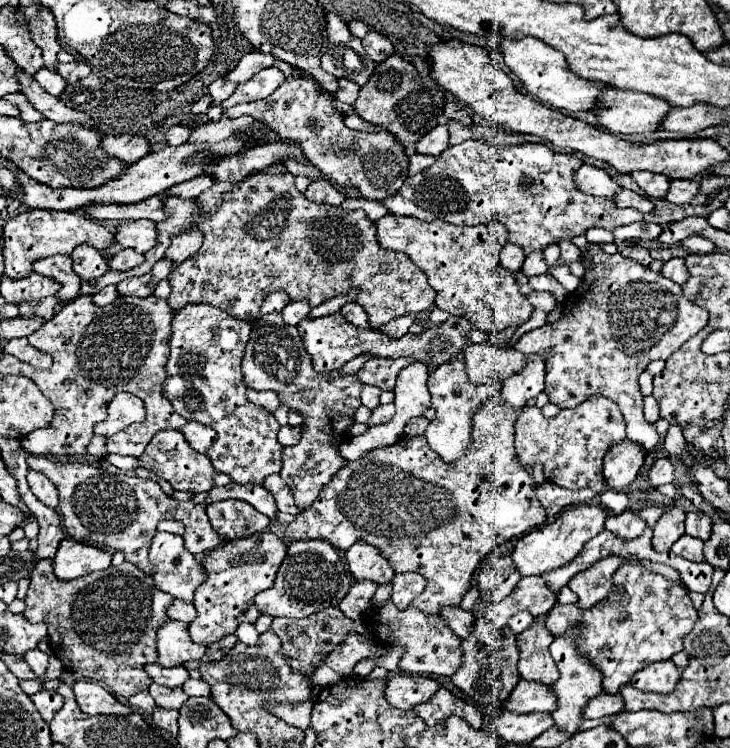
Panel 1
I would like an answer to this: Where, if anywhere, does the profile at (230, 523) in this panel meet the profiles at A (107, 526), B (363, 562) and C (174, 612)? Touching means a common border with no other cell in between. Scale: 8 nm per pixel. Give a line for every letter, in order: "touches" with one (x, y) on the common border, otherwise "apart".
A: touches (211, 524)
B: apart
C: apart

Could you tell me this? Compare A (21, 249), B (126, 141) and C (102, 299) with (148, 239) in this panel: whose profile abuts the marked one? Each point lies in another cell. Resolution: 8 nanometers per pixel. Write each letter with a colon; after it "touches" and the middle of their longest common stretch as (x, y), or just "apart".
A: touches (110, 245)
B: apart
C: apart

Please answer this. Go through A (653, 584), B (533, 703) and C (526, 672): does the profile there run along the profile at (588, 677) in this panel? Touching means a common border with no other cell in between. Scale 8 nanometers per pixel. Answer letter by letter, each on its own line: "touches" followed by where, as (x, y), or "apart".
A: touches (584, 657)
B: touches (555, 698)
C: touches (554, 661)

